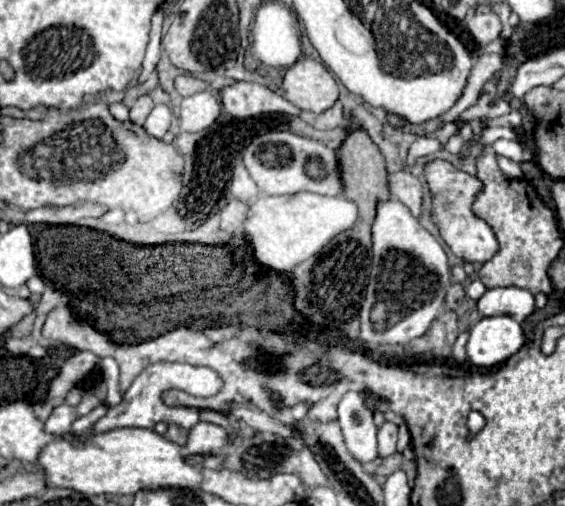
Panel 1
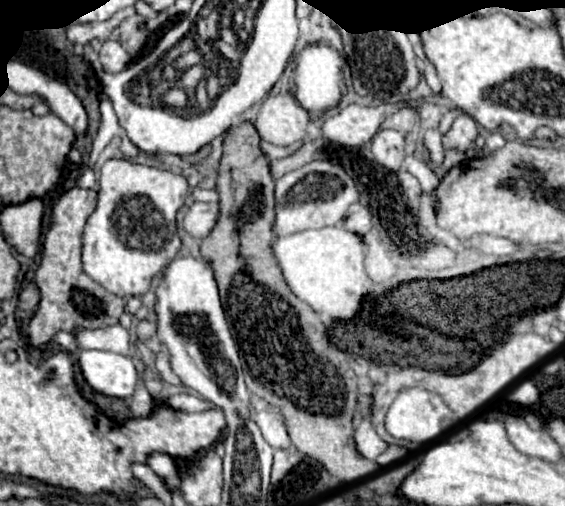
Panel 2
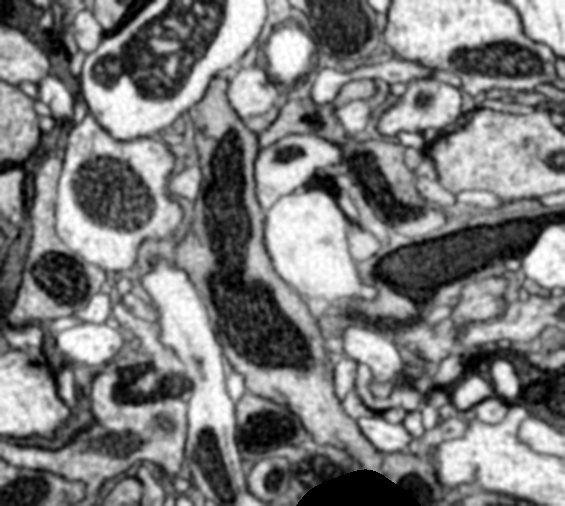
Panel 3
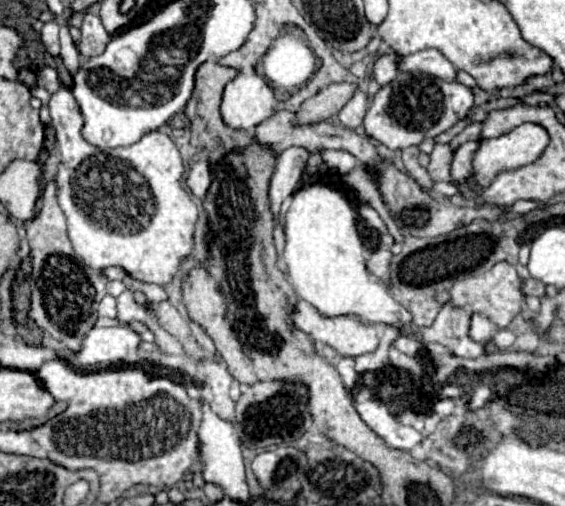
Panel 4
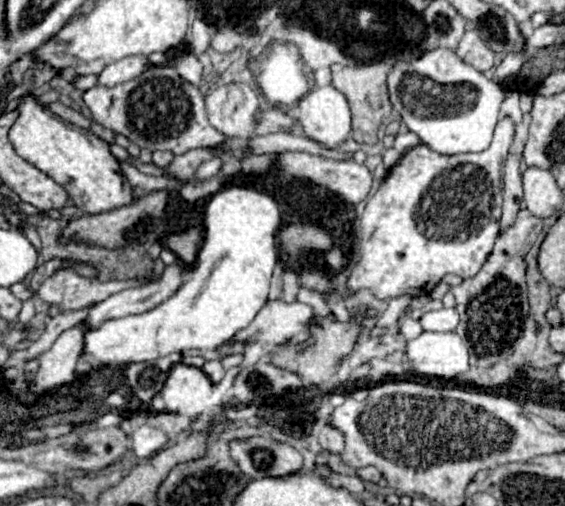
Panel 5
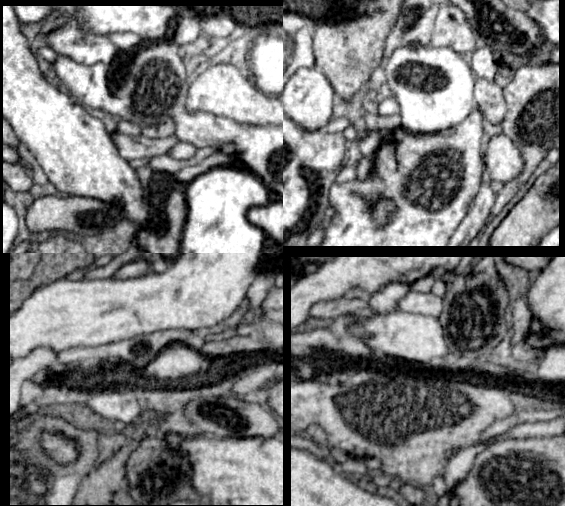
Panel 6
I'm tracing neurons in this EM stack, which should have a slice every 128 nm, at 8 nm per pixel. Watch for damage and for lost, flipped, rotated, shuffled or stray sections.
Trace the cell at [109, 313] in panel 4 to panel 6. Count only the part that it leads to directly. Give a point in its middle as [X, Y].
[429, 305]

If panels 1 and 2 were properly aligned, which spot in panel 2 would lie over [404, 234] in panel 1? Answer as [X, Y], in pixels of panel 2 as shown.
[189, 266]

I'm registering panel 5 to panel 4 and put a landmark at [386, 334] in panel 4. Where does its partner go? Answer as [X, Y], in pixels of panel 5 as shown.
[179, 337]

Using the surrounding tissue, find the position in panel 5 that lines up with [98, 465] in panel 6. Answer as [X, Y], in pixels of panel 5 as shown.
[112, 494]

